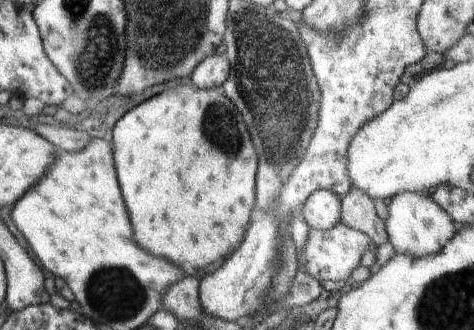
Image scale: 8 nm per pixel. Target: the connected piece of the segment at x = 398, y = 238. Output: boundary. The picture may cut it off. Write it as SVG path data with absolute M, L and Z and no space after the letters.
M405 190L395 194L386 202L388 217L385 226L387 238L394 248L394 254L408 254L412 258L424 258L438 254L456 234L454 221L444 208L432 198L417 190Z

